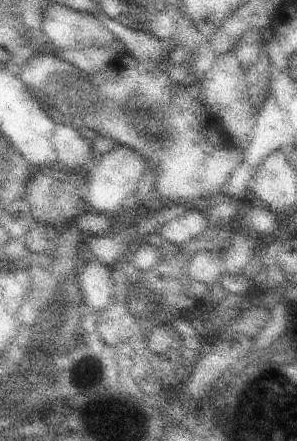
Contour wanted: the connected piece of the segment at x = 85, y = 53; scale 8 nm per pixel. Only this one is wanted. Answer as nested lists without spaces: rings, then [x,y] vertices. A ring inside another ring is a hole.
[[[117,41],[115,45],[109,45],[109,47],[103,45],[103,47],[63,49],[61,51],[61,59],[65,59],[67,63],[79,67],[83,73],[93,75],[99,69],[105,69],[105,65],[109,65],[111,61],[115,61],[121,51],[123,51],[123,43]]]

